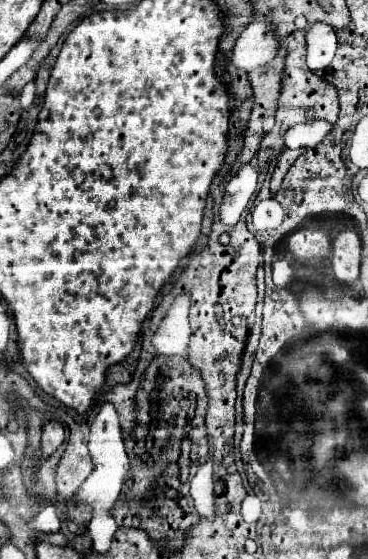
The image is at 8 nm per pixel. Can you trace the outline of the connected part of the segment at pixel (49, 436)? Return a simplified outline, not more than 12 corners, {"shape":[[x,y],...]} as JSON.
{"shape":[[44,423],[42,457],[56,451],[64,441],[64,427]]}

